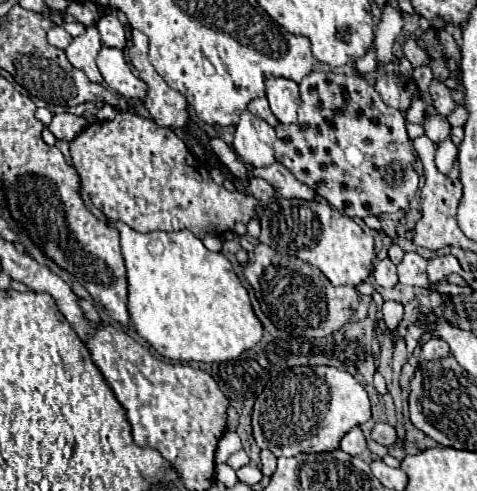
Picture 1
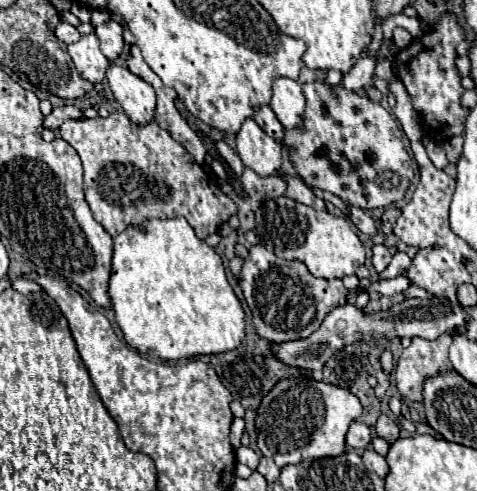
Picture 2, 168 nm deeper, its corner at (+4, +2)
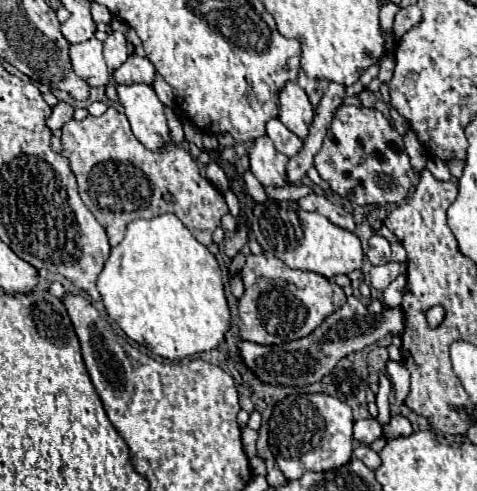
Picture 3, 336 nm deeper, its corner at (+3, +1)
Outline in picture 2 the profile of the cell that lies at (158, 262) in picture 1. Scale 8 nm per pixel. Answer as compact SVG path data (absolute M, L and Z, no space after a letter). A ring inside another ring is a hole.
M184 217L174 219L146 219L140 225L132 225L114 237L110 299L116 313L116 321L124 333L128 345L140 353L152 353L164 361L180 361L200 355L214 355L236 349L246 337L246 315L242 303L232 291L222 259L196 237L194 229Z

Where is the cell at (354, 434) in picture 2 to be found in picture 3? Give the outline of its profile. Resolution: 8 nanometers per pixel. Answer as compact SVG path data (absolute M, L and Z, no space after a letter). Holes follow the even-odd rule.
M367 418L367 420L357 420L353 424L353 436L355 440L359 440L361 444L371 444L377 438L383 438L383 426L375 420L375 418Z

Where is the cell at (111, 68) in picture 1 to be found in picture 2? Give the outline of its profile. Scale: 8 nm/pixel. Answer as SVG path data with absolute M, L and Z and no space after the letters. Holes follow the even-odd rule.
M114 63L106 71L106 79L116 101L122 105L122 109L134 123L144 125L154 119L156 97L152 85L130 73L126 67Z

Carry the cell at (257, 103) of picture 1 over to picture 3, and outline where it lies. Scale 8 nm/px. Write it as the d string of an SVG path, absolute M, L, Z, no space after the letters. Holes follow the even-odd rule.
M269 120L267 122L267 136L273 140L275 148L285 154L285 156L293 156L301 150L301 138L297 138L291 130L287 130L279 120Z

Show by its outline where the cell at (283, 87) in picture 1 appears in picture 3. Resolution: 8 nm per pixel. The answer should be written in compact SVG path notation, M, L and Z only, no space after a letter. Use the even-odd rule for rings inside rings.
M289 82L281 94L281 112L279 112L279 120L299 138L305 138L305 134L309 134L309 126L313 124L313 104L309 102L305 90L297 84L297 82Z

